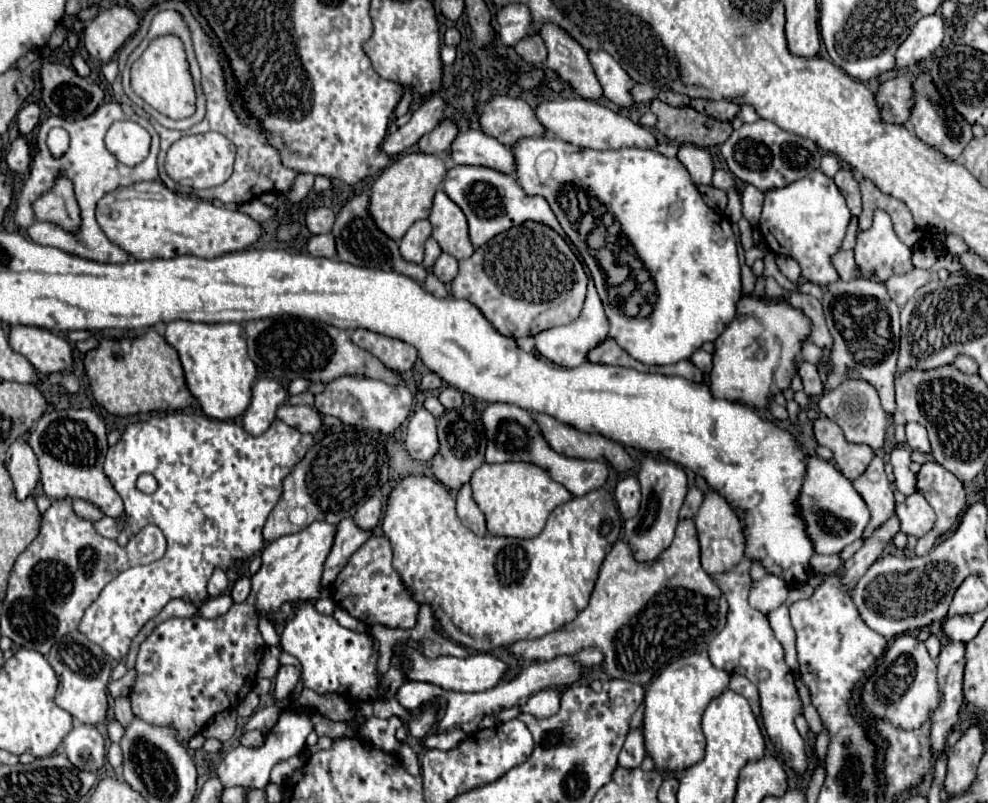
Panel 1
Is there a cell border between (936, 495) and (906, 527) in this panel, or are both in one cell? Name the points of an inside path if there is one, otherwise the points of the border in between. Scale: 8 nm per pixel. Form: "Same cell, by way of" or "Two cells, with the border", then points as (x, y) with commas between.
Two cells, with the border (916, 490), (925, 497), (936, 515), (935, 526), (926, 535), (918, 538)

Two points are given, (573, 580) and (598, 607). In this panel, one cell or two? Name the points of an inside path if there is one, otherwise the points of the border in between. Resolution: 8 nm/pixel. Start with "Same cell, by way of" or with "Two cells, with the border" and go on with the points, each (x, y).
Two cells, with the border (549, 634), (563, 627), (565, 623), (570, 623), (588, 605), (599, 569), (614, 544)

